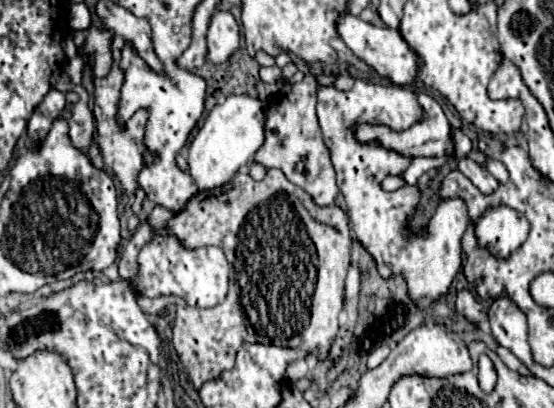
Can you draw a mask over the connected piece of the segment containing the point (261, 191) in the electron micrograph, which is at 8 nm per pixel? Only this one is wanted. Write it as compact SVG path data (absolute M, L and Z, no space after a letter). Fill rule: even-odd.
M268 170L266 178L260 182L254 182L248 174L238 172L220 190L206 190L192 196L190 202L184 206L184 210L170 220L168 232L184 240L188 248L220 246L224 248L226 258L232 264L230 290L222 304L202 310L202 308L188 306L182 298L172 298L172 302L176 304L172 344L180 360L184 362L196 390L204 382L218 378L222 370L232 368L236 352L244 342L262 342L262 344L270 342L274 346L294 348L304 356L316 356L316 360L328 358L330 346L338 334L338 314L344 302L342 286L346 280L346 272L350 268L352 238L348 236L350 234L348 215L340 207L334 205L321 208L312 201L312 197L307 192L288 182L280 170ZM238 272L246 276L244 284L240 282Z

